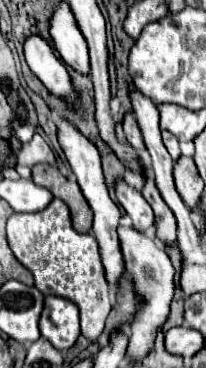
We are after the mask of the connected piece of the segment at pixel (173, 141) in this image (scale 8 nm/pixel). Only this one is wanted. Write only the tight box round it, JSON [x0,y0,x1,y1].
[163,130,181,160]

